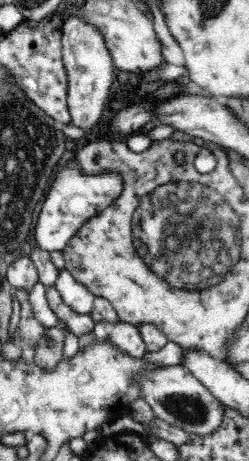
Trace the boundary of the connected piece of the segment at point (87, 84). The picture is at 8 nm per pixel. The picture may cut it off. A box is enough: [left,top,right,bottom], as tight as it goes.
[62,16,114,137]

